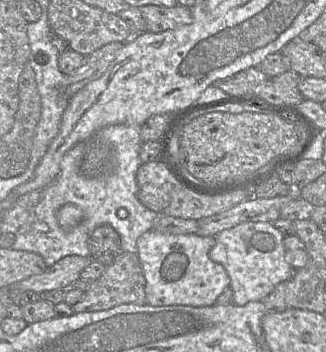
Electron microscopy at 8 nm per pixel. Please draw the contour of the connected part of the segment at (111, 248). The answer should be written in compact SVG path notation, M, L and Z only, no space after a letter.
M110 225L95 228L88 240L88 247L91 260L106 268L124 253L120 237Z

